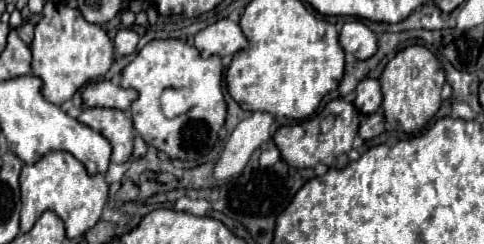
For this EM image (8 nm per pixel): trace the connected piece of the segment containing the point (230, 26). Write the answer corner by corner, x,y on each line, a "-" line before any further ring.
223,18
195,34
195,48
205,58
209,58
213,54
225,56
225,54
235,54
235,52
247,48
247,38
243,36
237,22

